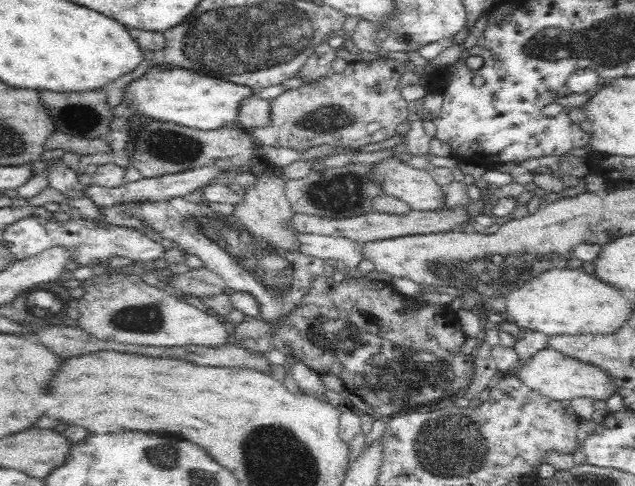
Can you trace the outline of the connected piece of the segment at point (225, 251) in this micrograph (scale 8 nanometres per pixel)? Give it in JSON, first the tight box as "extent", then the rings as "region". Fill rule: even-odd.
{"extent":[113,197,327,329],"region":[[[188,197],[117,203],[113,209],[138,220],[143,234],[158,241],[164,238],[177,243],[177,248],[164,249],[161,255],[168,263],[183,263],[185,255],[197,256],[203,266],[225,280],[226,287],[253,297],[259,307],[259,319],[268,329],[274,329],[278,322],[300,307],[303,297],[309,292],[311,277],[322,275],[327,265],[325,260],[297,250],[277,249],[266,239],[252,234],[243,224],[235,223],[233,215],[218,214],[209,204],[191,202]]]}

